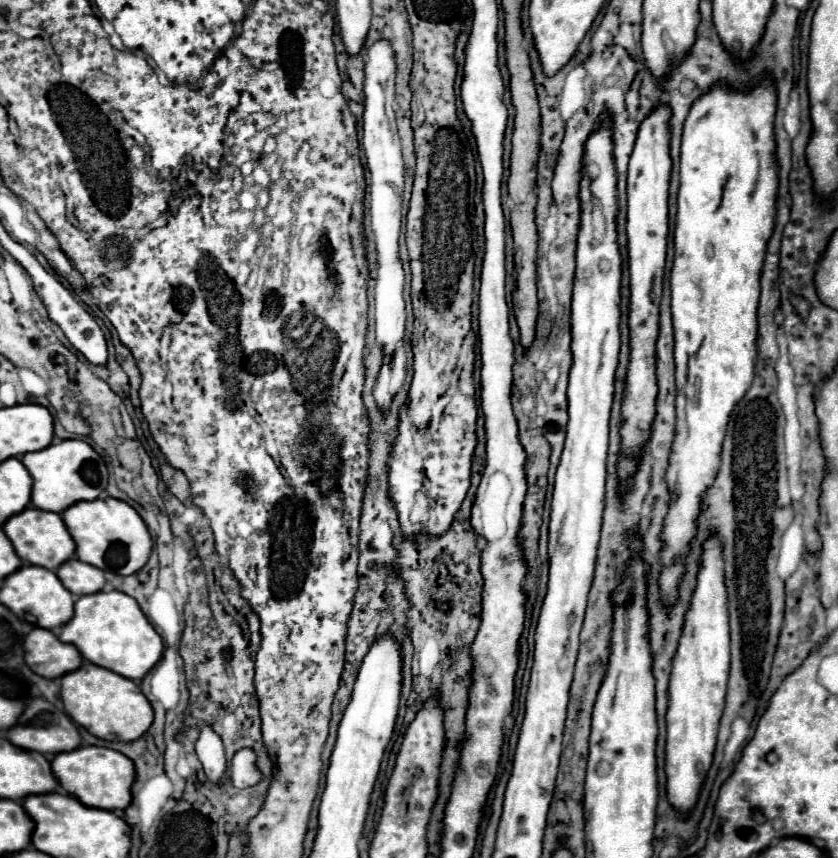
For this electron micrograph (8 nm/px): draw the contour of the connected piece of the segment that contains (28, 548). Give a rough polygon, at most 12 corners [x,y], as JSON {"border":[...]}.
{"border":[[25,508],[3,524],[23,564],[57,570],[75,542],[57,512]]}

